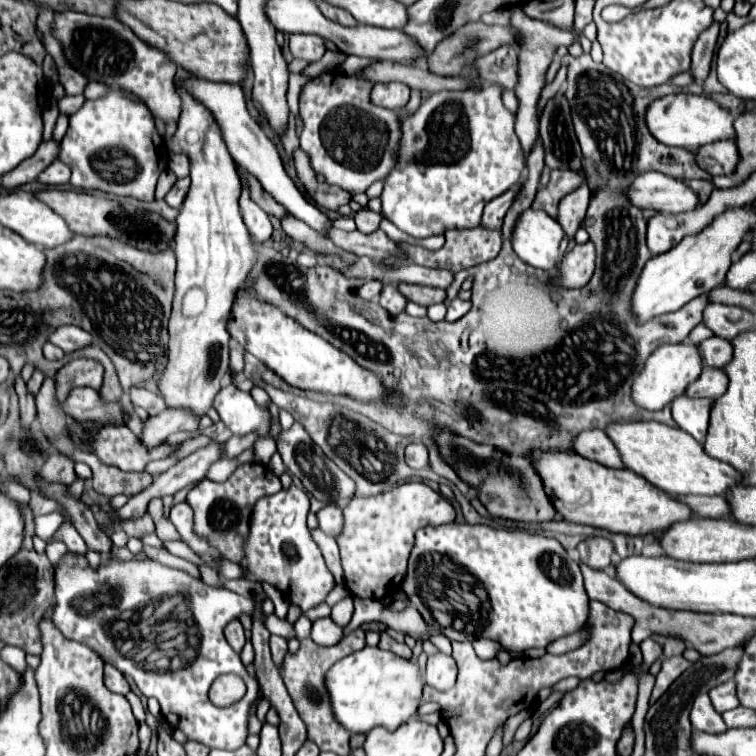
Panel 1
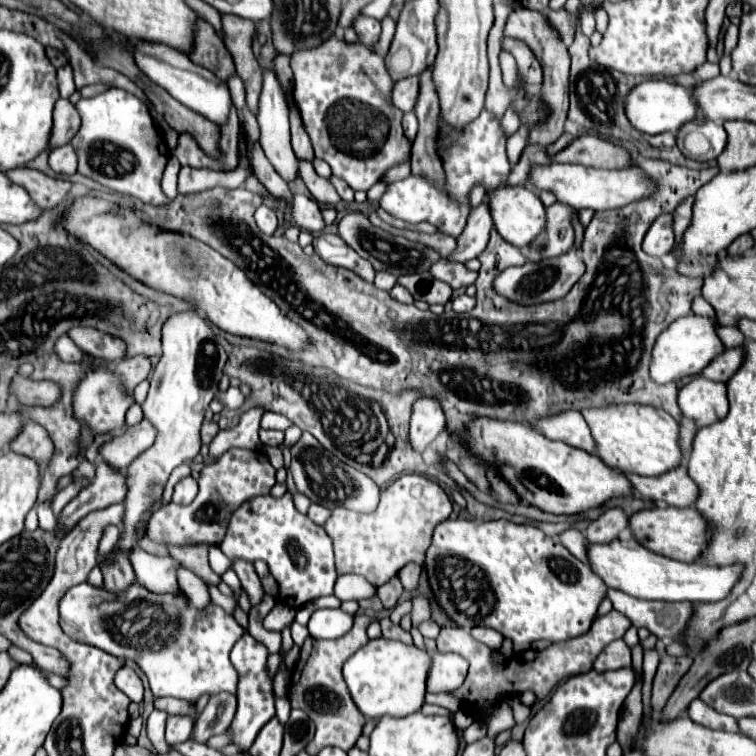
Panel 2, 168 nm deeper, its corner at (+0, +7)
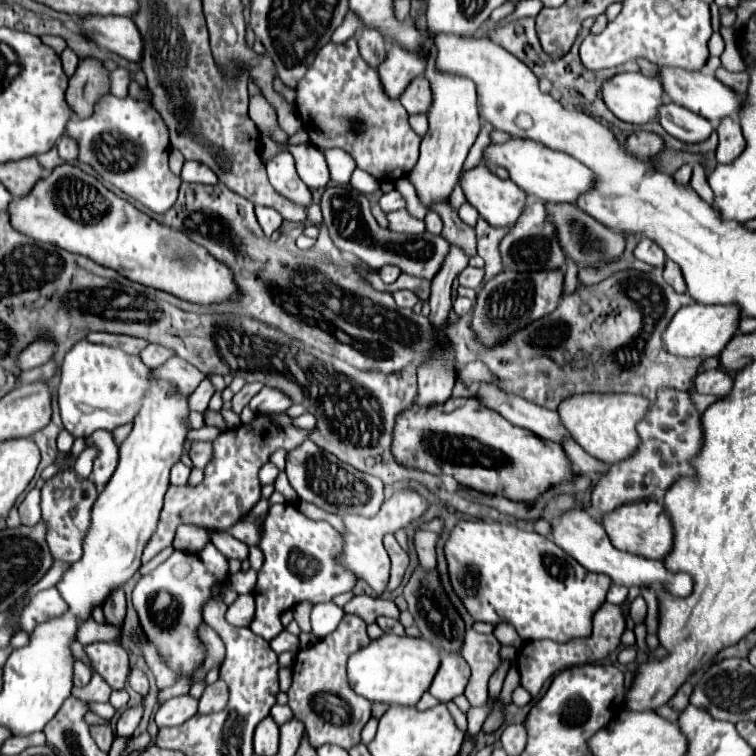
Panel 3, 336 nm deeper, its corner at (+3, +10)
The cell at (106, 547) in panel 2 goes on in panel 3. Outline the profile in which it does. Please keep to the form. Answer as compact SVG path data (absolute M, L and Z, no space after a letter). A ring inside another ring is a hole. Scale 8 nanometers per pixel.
M64 468L56 476L44 482L40 490L40 508L42 520L46 524L46 544L50 554L58 562L78 562L82 554L82 536L88 532L90 510L98 498L96 486L88 478L80 478L74 468Z

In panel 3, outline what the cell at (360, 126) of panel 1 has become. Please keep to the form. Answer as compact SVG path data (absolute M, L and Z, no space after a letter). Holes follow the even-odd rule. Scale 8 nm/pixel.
M354 38L344 44L328 42L296 90L296 110L314 146L342 148L354 158L360 170L388 182L404 178L418 162L422 138L410 128L408 112L400 100L384 94L378 72L362 60Z

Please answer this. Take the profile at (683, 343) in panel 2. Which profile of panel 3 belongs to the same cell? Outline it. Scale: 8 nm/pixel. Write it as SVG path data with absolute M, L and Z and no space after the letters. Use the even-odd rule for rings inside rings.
M690 304L684 306L676 312L672 322L668 324L664 332L664 344L668 352L688 356L688 358L710 358L718 356L724 346L732 340L732 336L738 332L738 322L740 322L740 306L734 304L724 304L724 306L706 306L706 304Z

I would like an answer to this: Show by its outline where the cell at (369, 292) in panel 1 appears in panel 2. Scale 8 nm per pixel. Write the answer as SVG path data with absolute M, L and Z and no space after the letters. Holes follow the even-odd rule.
M379 271L377 275L375 275L375 287L379 287L379 289L383 289L383 291L389 291L395 283L397 283L397 277L393 275L393 273L387 273L387 271Z

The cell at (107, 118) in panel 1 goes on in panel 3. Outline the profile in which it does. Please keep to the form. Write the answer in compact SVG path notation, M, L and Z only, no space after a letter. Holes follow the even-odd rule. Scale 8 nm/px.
M110 94L96 104L90 118L72 118L66 126L66 134L78 140L80 162L90 164L104 180L152 212L162 214L176 202L182 180L168 168L168 128L146 98L116 98Z

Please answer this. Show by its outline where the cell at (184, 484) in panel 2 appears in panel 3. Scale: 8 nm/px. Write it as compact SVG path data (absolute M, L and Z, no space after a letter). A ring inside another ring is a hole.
M176 462L170 472L170 482L176 486L184 486L188 482L188 476L190 476L190 468L182 462Z

